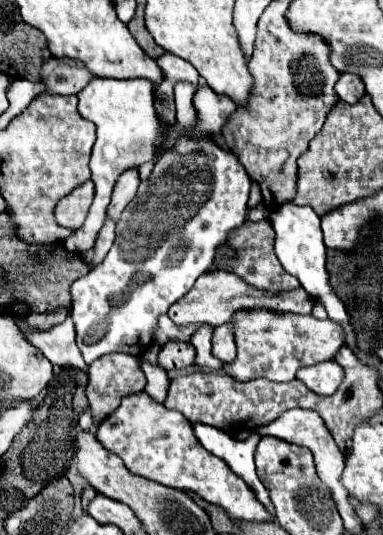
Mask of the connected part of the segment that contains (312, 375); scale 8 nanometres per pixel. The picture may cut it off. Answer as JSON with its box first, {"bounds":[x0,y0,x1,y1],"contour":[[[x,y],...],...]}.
{"bounds":[297,361,345,396],"contour":[[[325,361],[313,367],[303,367],[297,373],[297,379],[301,379],[310,391],[329,396],[337,391],[341,381],[345,379],[345,371],[335,361]]]}

